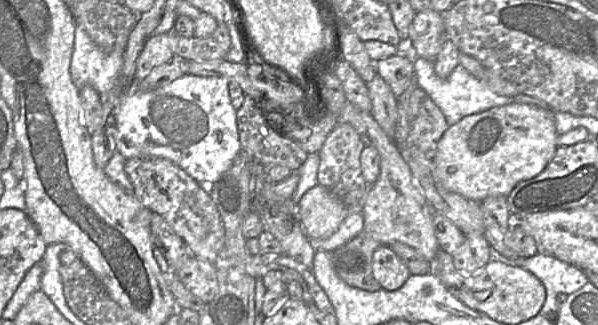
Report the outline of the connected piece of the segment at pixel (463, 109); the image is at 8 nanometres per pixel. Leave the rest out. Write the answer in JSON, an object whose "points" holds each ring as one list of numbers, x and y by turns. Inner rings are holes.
{"points":[[420,57,414,59,414,77,416,81,431,100,438,106,443,113,449,127,457,124,461,119,472,114,478,114,490,108,505,106,512,103,525,103,541,108,548,108,548,105,535,97,524,94,517,94,513,97,501,96,492,92,485,84,472,76,460,64,446,78,441,79,435,74,435,61]]}

